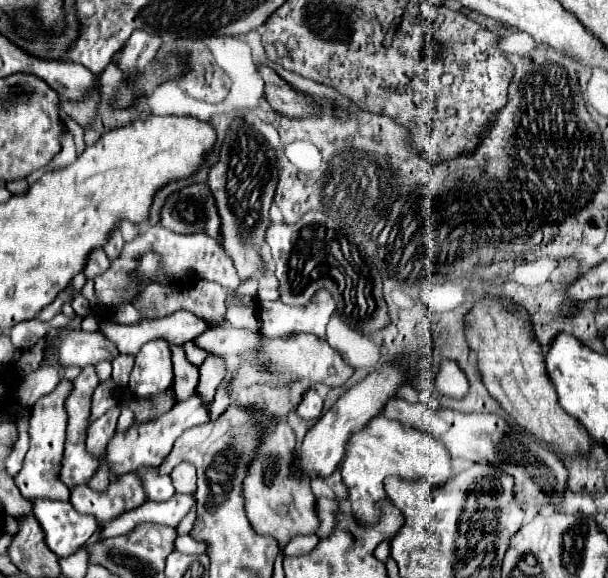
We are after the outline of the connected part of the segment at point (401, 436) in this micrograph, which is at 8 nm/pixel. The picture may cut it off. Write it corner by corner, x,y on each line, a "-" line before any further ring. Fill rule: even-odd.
383,415
373,417
367,427
355,431
345,447
345,459
341,461
343,483
349,491
351,513
359,525
375,525
381,517
379,501
387,499
383,489
383,479
397,475
403,479
427,479
433,487
443,485
453,479
449,451
443,443
435,441
431,435
421,433
413,427
401,425
397,421
387,421

